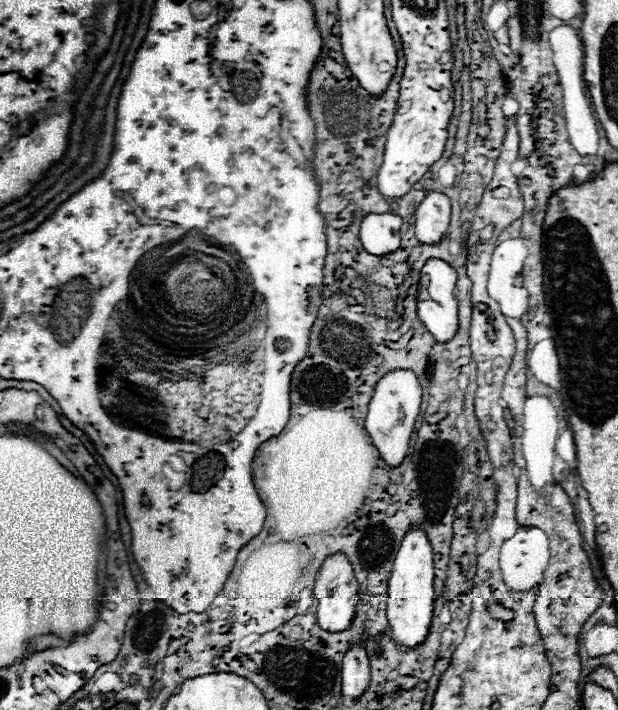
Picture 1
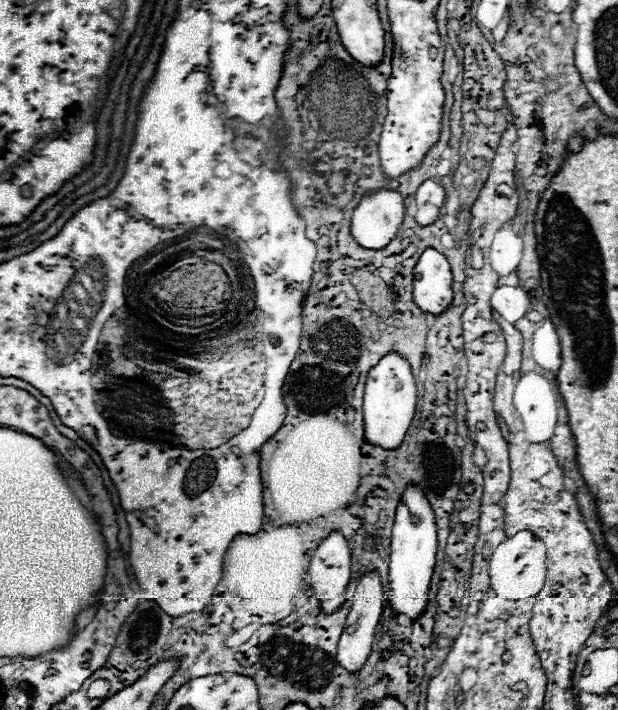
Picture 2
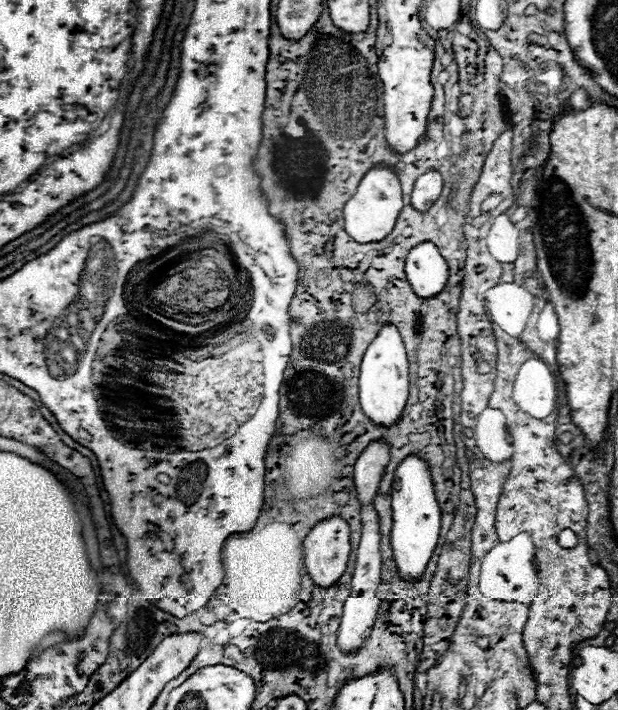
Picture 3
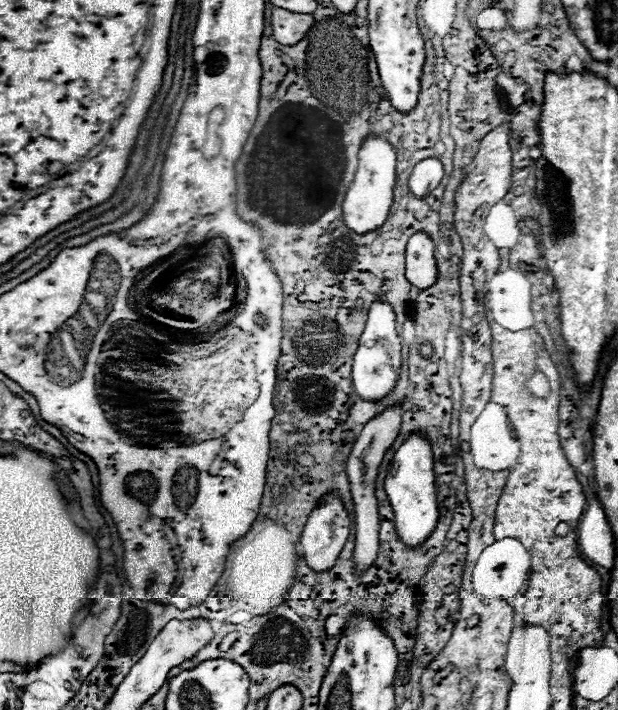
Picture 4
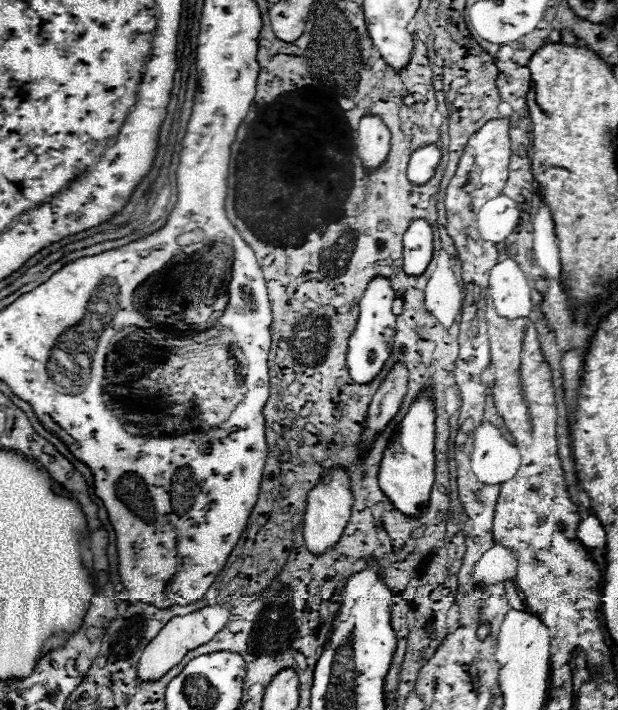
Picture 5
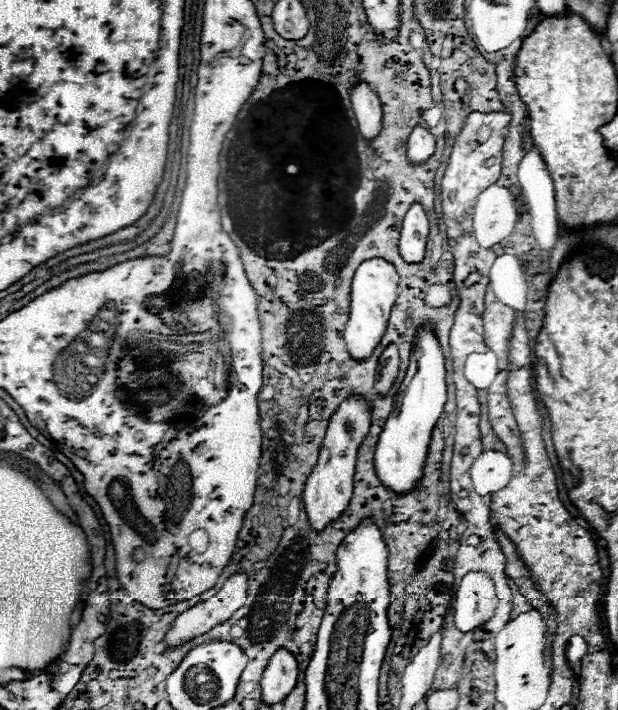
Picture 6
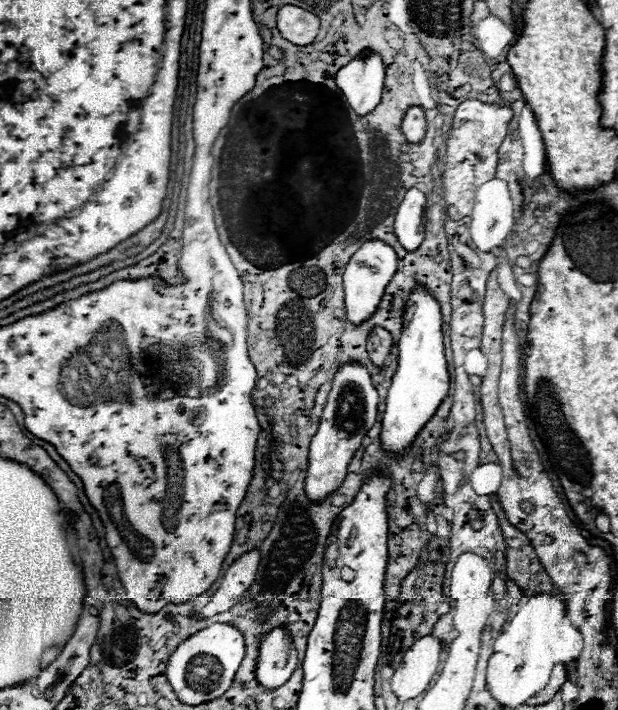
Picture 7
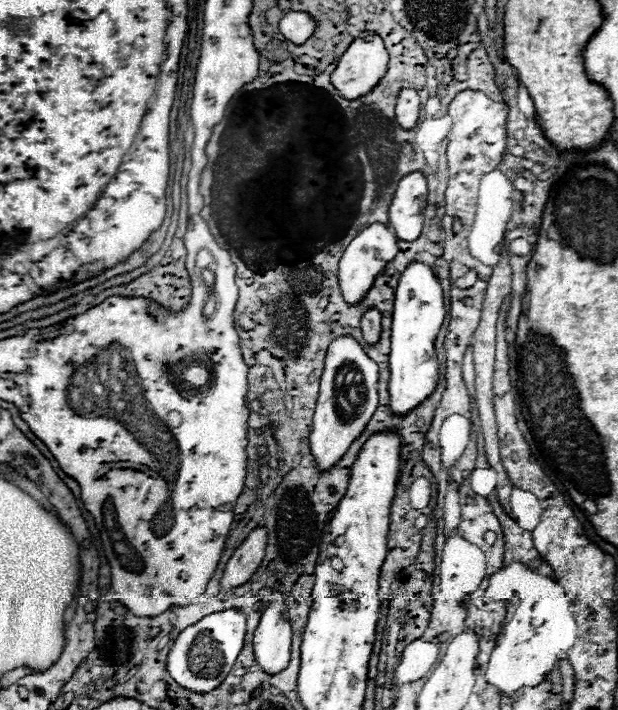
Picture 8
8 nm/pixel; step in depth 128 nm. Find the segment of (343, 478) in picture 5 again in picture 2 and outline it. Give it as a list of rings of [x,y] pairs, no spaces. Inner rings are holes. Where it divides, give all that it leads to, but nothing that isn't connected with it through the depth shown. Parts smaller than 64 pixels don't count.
[[[338,530],[330,532],[314,550],[308,568],[308,582],[328,614],[344,602],[344,590],[350,584],[350,560],[352,552],[348,540]]]

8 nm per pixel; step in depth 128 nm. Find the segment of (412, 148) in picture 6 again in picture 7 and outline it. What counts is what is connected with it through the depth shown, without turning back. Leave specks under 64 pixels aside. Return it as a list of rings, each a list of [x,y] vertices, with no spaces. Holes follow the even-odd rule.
[[[420,106],[408,108],[408,112],[402,118],[402,132],[410,142],[420,142],[426,134],[426,120],[424,120],[424,110]]]

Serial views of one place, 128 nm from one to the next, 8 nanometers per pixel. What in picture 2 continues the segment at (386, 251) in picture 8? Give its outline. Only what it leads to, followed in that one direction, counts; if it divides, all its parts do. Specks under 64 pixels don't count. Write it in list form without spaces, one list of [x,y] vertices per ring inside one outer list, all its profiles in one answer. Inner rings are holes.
[[[388,352],[368,372],[364,388],[364,424],[366,438],[382,448],[396,448],[404,440],[404,434],[416,412],[416,382],[410,364],[396,352]]]

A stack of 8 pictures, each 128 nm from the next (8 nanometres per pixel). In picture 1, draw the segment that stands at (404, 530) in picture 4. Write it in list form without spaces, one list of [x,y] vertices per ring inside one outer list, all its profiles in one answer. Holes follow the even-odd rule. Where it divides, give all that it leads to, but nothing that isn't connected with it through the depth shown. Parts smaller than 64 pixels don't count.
[[[412,528],[404,534],[398,554],[392,564],[392,574],[388,580],[388,622],[392,630],[392,638],[404,646],[416,646],[426,640],[432,608],[434,608],[434,560],[432,560],[432,544],[422,528]]]

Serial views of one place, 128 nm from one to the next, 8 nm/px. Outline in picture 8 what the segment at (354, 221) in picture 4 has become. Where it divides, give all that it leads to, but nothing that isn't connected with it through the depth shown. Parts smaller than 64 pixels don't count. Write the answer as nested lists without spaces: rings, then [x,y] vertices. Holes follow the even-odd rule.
[[[360,32],[340,56],[332,72],[334,88],[348,100],[370,92],[386,72],[388,52],[382,38],[374,32]]]

